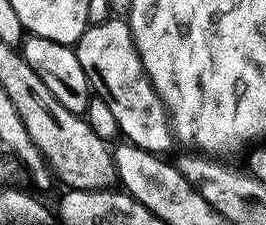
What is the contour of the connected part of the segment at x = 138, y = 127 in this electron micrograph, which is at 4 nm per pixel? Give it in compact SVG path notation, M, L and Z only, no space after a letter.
M109 19L97 25L89 25L88 30L76 40L74 48L93 92L105 101L117 119L119 132L128 136L125 138L131 144L145 149L147 153L167 154L167 149L172 145L173 122L168 106L146 75L146 67L138 55L138 47L127 20Z

